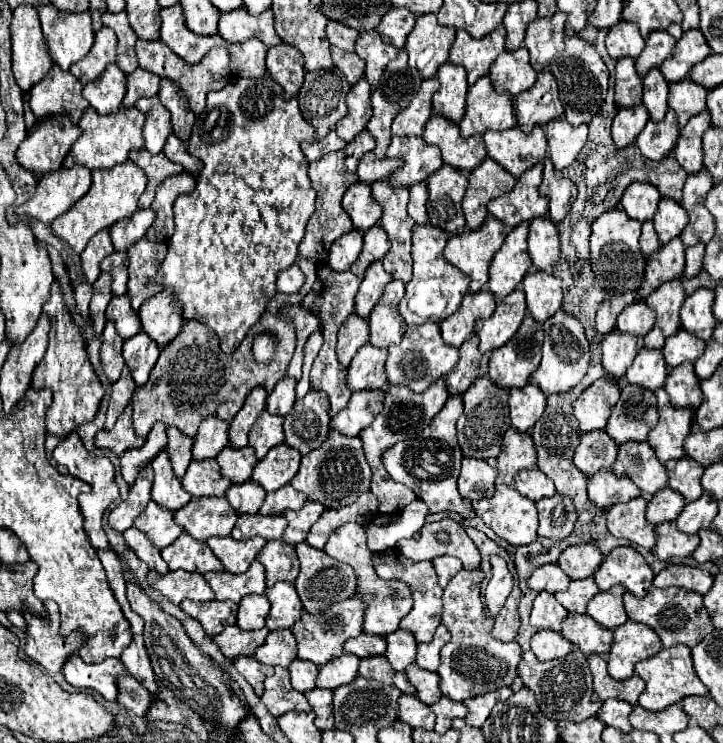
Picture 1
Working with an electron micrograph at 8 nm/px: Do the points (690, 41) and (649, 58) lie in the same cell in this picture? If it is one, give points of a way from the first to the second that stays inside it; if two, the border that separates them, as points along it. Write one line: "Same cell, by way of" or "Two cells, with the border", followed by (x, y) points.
Two cells, with the border (659, 67), (672, 54), (672, 49), (676, 44), (676, 39)

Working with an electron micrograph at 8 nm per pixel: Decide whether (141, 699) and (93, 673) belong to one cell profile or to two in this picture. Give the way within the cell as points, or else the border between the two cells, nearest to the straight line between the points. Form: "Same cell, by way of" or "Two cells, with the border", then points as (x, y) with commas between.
Two cells, with the border (118, 701), (118, 695), (120, 690), (118, 685), (118, 679), (120, 679), (120, 677), (127, 677), (129, 675)

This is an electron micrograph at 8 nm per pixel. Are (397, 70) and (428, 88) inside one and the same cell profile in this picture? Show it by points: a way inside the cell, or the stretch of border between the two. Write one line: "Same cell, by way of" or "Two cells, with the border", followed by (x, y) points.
Two cells, with the border (392, 136), (391, 126), (395, 116), (411, 103), (414, 95), (418, 92), (418, 87), (421, 87), (422, 79)

